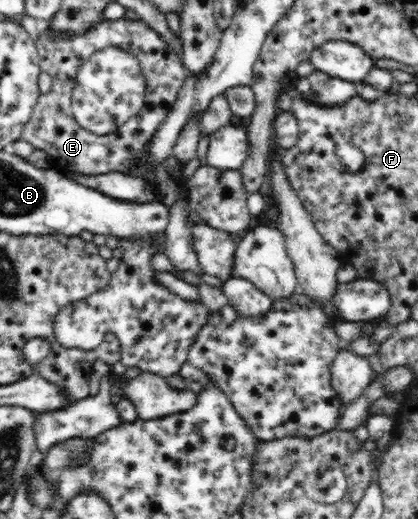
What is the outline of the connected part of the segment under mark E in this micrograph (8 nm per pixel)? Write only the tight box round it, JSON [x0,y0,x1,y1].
[21,18,189,182]

